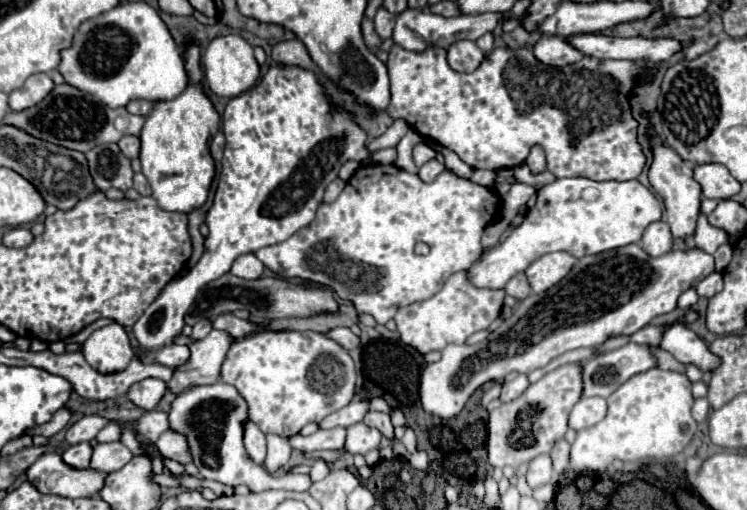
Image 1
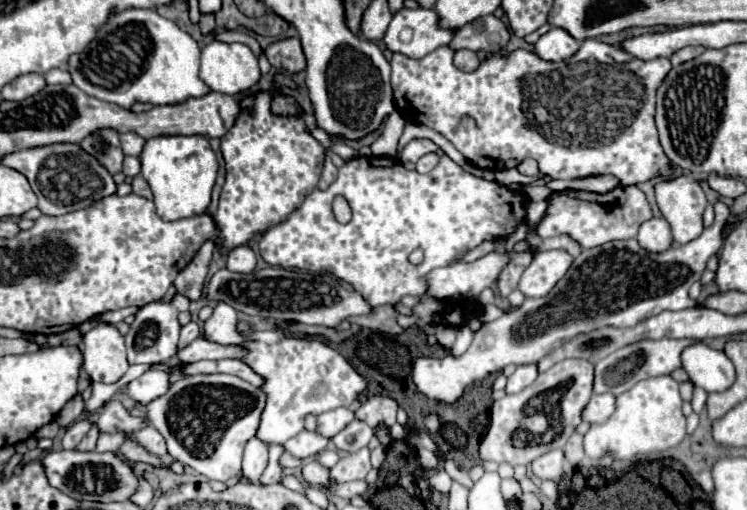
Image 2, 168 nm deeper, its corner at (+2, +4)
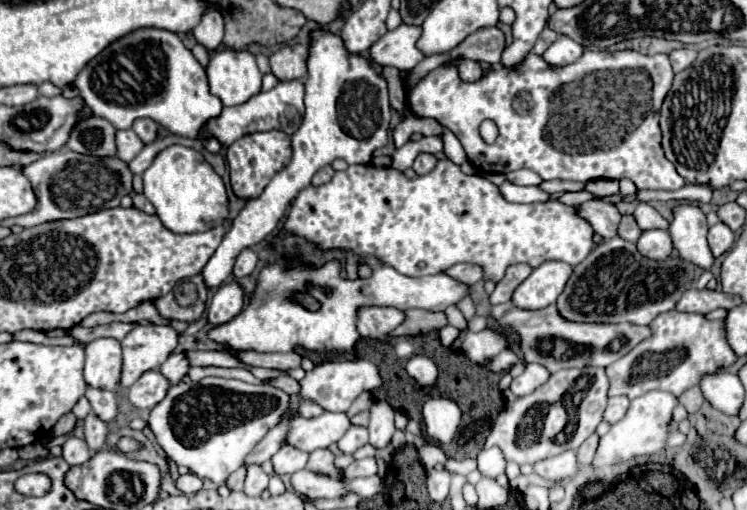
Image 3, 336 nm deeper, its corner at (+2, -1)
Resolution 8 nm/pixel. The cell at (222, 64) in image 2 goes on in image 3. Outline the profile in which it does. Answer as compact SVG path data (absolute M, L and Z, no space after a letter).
M225 48L225 50L211 52L209 64L207 64L207 80L209 80L211 94L215 94L223 102L223 106L243 104L245 100L249 100L261 90L261 72L257 68L255 56L247 50Z

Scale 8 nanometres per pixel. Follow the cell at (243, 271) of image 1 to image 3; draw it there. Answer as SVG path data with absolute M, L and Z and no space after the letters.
M245 248L239 252L239 256L235 258L235 266L233 266L233 274L235 278L243 278L249 276L257 266L257 254L251 248Z

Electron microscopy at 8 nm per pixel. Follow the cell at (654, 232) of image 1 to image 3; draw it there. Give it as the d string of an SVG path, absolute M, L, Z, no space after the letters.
M645 230L637 240L637 250L651 260L665 260L673 250L671 236L667 230Z

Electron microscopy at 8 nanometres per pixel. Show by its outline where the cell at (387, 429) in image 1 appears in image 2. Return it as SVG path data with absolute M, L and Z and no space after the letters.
M373 395L355 411L355 417L365 421L369 427L377 427L379 423L385 423L387 427L391 427L395 423L397 407L399 407L397 401L391 397Z

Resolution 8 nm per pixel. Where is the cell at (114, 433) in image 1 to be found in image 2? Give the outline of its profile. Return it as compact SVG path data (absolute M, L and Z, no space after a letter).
M111 399L103 405L101 413L97 415L97 425L99 425L101 433L117 433L117 431L133 433L133 431L145 427L145 421L139 417L133 417L119 401Z

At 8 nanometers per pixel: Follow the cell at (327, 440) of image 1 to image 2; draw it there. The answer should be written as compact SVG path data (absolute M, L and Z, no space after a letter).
M301 431L301 433L295 435L293 439L289 439L289 441L283 445L283 449L285 449L287 453L291 453L293 457L297 457L297 459L309 459L309 457L321 453L321 451L327 447L327 443L329 443L329 439L321 437L321 435L315 433L315 431Z

